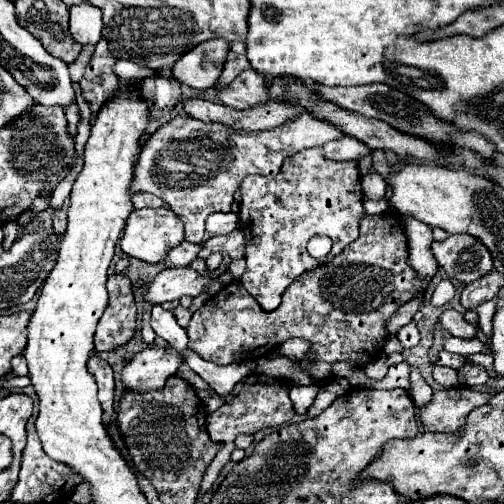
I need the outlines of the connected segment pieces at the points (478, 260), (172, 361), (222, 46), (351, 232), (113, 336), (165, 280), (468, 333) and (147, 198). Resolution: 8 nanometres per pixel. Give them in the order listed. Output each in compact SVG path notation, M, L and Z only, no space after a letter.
M454 234L444 242L434 242L432 252L444 272L458 284L472 284L494 270L488 248L468 234Z
M146 348L124 366L122 382L132 392L160 390L166 380L178 372L184 356L174 348Z
M222 38L208 40L204 44L198 44L190 52L186 52L172 66L172 74L182 84L188 84L198 90L208 90L208 88L216 86L224 60L226 60L226 54L228 54L226 40L222 40Z
M310 148L310 150L304 150L304 152L298 152L298 154L290 156L288 160L284 160L280 174L278 174L276 178L272 178L272 180L270 180L270 178L264 178L264 176L246 176L246 178L242 180L242 184L240 184L240 192L242 192L242 202L240 202L238 218L240 218L240 230L246 234L246 274L242 276L240 282L242 282L244 288L256 298L256 302L258 302L264 310L268 310L268 312L270 312L270 310L276 310L276 308L280 306L284 290L286 290L302 272L312 270L312 268L316 268L316 266L320 264L320 260L312 258L312 256L308 254L308 250L306 250L306 242L308 242L312 236L324 234L324 236L328 236L328 238L332 240L332 250L330 250L330 254L328 254L326 258L332 258L332 256L340 254L350 242L354 242L354 240L358 238L358 224L360 224L360 218L362 218L362 214L364 214L358 164L356 164L356 162L336 162L336 160L328 160L328 158L324 158L324 150L322 150L322 148Z
M124 274L108 276L108 294L110 304L106 314L98 322L94 336L94 348L98 352L108 352L118 346L124 346L136 332L136 302L130 288L130 280Z
M166 268L160 272L144 292L144 300L150 304L162 304L166 300L176 300L182 296L200 296L202 292L210 292L216 296L224 282L220 278L200 276L192 268Z
M444 310L442 316L440 316L440 324L452 334L452 336L458 336L458 338L464 338L464 340L472 340L476 338L478 334L478 326L472 326L464 320L464 316L456 310Z
M152 194L134 196L134 208L162 208L162 206L166 206L166 204L158 196L152 196Z

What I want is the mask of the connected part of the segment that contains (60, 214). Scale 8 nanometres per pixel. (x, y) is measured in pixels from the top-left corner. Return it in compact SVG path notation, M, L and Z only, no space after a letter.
M62 210L55 211L52 214L53 228L55 232L61 236L67 228L67 213Z

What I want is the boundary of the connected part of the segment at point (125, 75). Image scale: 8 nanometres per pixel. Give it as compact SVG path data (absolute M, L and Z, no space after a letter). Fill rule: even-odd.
M118 60L112 68L112 72L122 80L122 82L130 82L130 80L142 80L150 74L154 74L152 70L146 70L134 62L128 62L128 60Z

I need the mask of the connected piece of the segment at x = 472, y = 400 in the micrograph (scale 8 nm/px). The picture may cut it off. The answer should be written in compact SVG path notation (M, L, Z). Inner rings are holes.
M464 386L434 392L432 400L420 408L420 420L428 432L456 432L464 426L466 416L486 404L490 394Z

